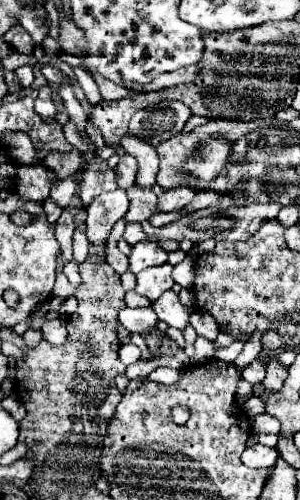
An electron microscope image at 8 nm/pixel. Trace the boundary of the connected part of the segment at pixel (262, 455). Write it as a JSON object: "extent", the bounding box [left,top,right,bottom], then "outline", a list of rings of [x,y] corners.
{"extent":[241,444,279,468],"outline":[[[253,444],[243,450],[241,462],[247,468],[273,468],[277,462],[279,452],[275,448],[267,448],[263,444]]]}

